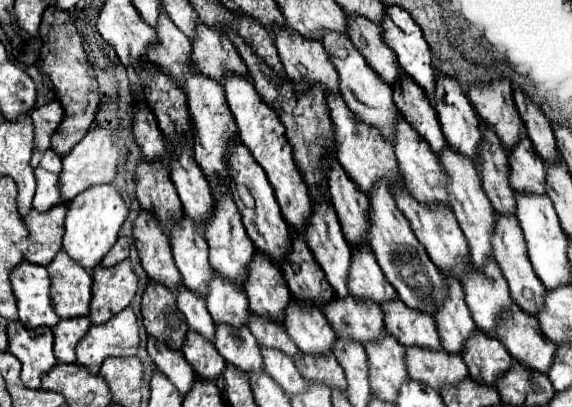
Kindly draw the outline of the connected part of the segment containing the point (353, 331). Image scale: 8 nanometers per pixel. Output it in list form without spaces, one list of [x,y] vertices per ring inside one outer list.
[[[353,296],[333,298],[323,308],[325,318],[341,338],[351,338],[361,344],[377,340],[385,332],[383,312],[375,302],[357,302]]]

